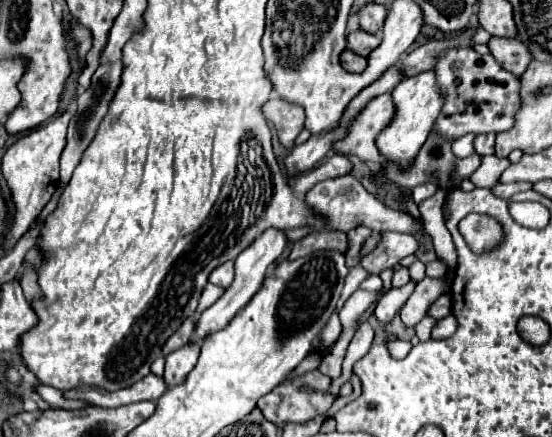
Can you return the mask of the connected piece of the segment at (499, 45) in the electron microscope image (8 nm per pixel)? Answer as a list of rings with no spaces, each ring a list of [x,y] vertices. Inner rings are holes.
[[[495,36],[491,38],[489,48],[491,48],[491,54],[497,58],[497,62],[501,62],[505,70],[517,76],[521,76],[533,60],[533,54],[519,38],[497,38]]]

